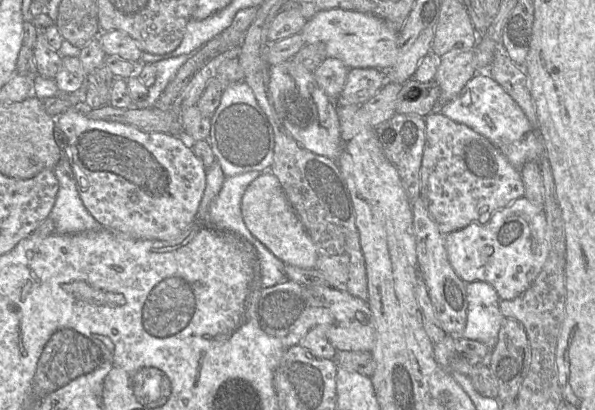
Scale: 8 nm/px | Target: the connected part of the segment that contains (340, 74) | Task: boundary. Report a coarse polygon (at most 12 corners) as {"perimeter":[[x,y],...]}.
{"perimeter":[[326,58],[314,71],[317,86],[338,105],[348,68]]}

